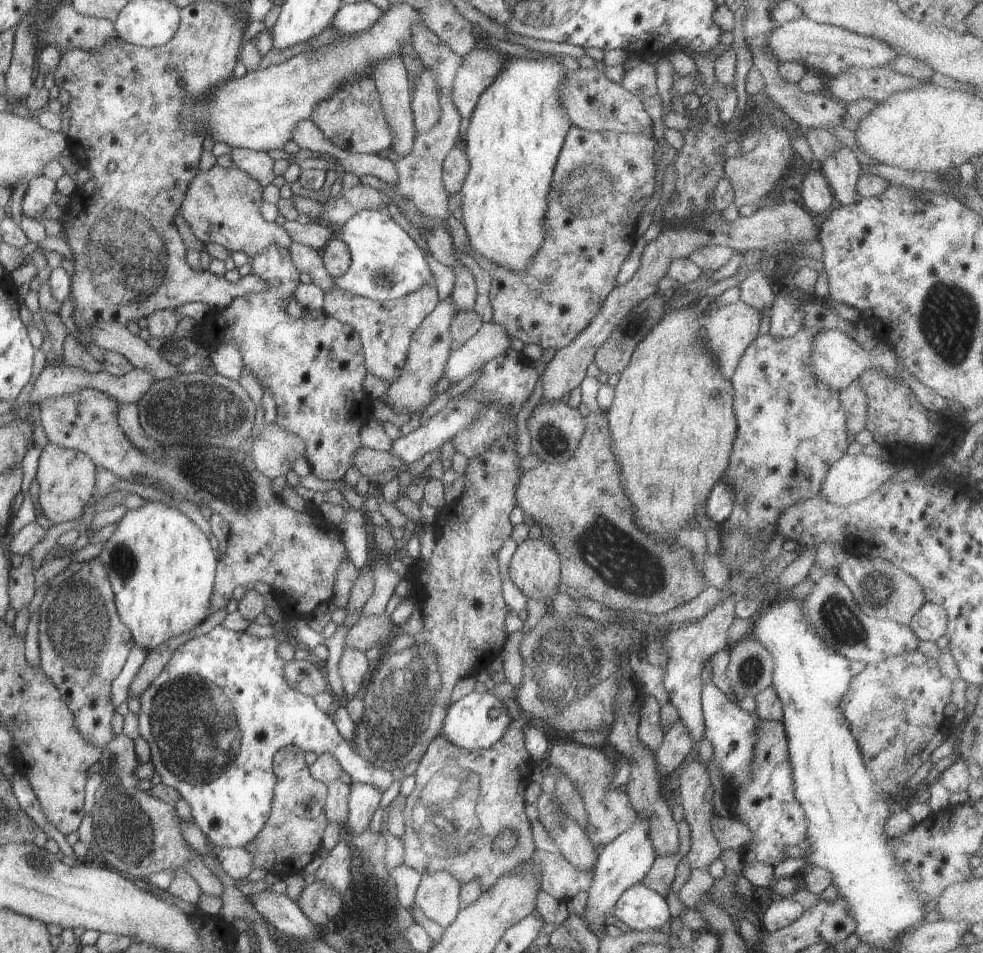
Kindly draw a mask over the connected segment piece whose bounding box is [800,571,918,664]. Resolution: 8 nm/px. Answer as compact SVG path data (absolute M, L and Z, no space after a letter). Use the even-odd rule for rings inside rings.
M827 571L820 581L814 584L811 593L800 600L800 612L814 628L818 638L822 638L828 648L832 648L850 662L854 660L864 664L880 663L908 650L918 649L918 638L909 627L864 614L854 602L849 587L842 583L836 572Z

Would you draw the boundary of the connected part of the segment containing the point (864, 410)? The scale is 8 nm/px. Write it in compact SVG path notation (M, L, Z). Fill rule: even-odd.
M854 380L848 388L840 390L840 403L846 412L846 431L856 435L866 428L869 401L866 392L860 388L859 380Z

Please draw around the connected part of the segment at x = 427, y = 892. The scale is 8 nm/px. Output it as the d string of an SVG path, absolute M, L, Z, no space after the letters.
M435 871L434 874L424 872L420 886L416 890L415 907L421 910L426 918L439 924L443 929L448 928L463 907L459 898L461 883L446 871Z

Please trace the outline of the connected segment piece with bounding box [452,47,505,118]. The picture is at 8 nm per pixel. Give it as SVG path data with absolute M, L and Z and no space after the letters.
M494 47L478 48L462 57L462 64L452 80L452 102L461 118L474 113L480 94L500 74L504 58Z

